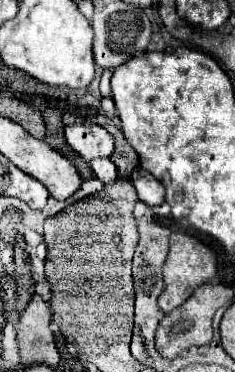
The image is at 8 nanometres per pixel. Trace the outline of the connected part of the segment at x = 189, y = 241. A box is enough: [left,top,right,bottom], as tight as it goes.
[158,231,216,313]

